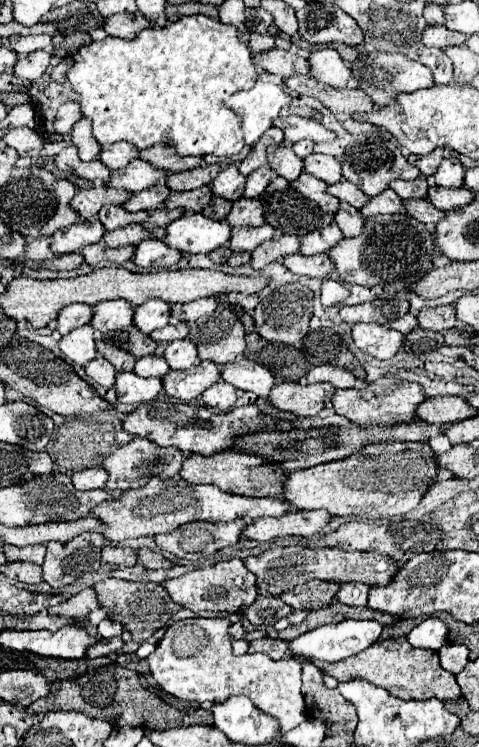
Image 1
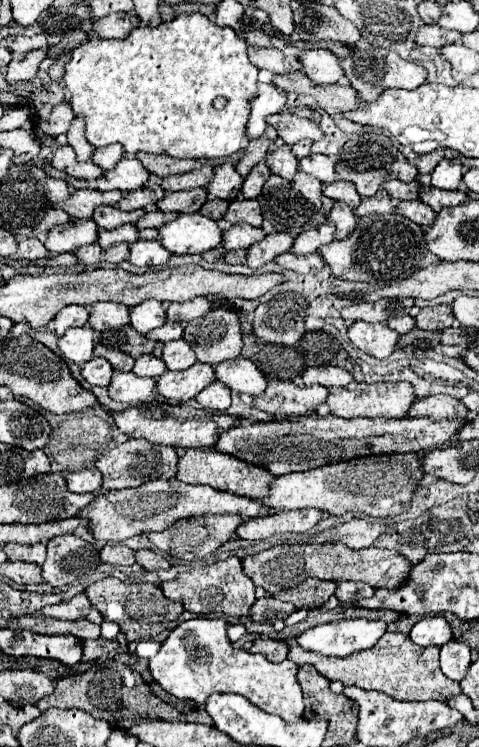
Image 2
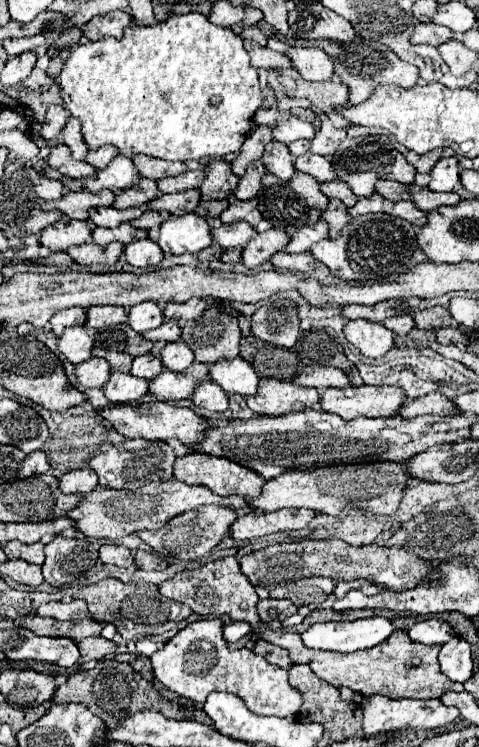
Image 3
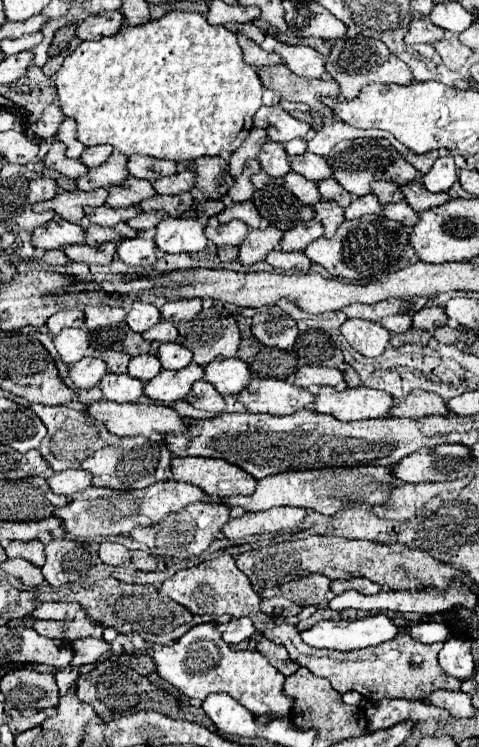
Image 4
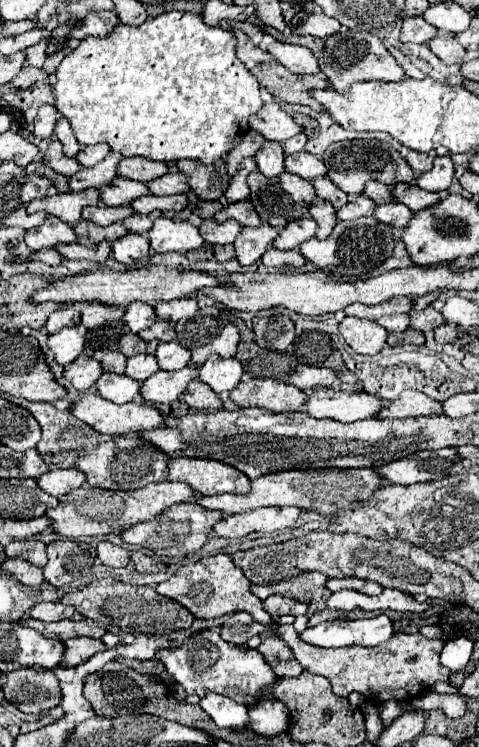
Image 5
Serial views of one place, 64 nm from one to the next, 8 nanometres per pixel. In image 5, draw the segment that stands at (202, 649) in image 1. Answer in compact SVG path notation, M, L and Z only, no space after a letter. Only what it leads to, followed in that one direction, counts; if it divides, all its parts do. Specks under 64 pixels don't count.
M210 630L196 632L176 650L160 652L160 660L188 694L196 694L202 698L206 692L218 692L224 696L232 696L232 700L246 706L252 706L262 698L272 698L262 690L272 688L278 680L258 650L250 650L250 648L244 650L232 646L224 642L218 632L210 632Z

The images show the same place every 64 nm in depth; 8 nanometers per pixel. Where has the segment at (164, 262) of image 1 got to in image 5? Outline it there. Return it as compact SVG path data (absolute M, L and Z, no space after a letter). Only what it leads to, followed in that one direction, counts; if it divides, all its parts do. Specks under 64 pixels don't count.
M126 234L124 238L112 242L110 256L126 266L136 266L150 258L150 244L140 234Z

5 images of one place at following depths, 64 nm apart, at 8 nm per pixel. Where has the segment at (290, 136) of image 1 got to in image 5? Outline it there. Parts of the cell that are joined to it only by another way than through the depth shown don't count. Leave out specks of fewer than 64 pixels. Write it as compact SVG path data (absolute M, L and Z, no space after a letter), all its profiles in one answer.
M276 102L264 104L256 114L250 116L248 124L266 140L274 140L280 144L302 132L302 126L298 126Z

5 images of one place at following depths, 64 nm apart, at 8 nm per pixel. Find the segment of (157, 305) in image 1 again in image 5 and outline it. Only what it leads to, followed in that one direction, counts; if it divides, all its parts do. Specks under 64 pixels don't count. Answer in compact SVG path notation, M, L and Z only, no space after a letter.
M132 302L126 310L124 310L124 324L134 332L138 334L142 328L148 328L150 324L156 322L156 312L150 304L144 304L144 302Z

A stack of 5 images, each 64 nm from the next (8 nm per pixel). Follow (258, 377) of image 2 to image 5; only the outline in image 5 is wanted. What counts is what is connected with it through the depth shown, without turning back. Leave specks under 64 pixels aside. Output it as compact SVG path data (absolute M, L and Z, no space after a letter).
M216 354L208 356L208 360L200 366L200 380L208 384L216 394L230 392L242 380L244 368L236 358L220 358Z

